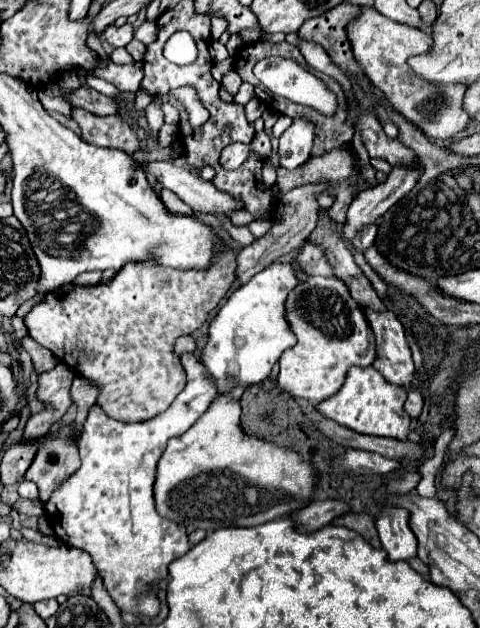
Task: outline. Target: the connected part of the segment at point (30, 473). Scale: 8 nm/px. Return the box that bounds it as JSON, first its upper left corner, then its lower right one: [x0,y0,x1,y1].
[24,425,80,503]

